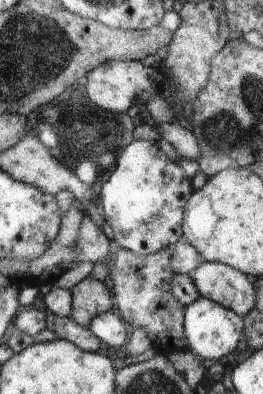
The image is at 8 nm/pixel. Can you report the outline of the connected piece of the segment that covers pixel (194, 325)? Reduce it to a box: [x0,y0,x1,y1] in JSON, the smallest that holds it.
[184,296,242,360]

